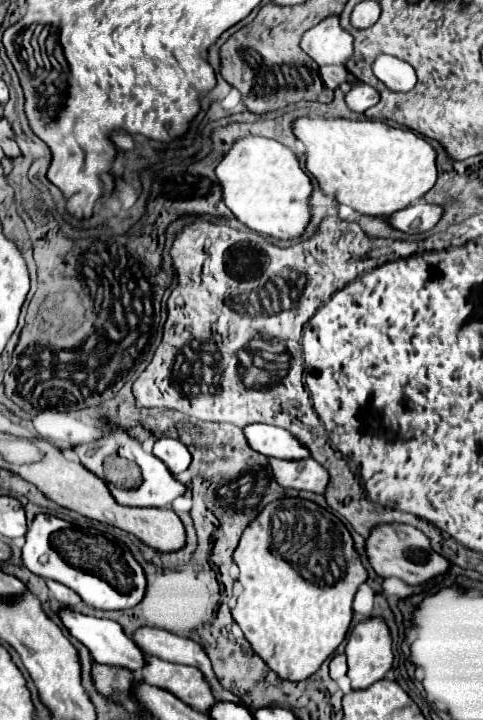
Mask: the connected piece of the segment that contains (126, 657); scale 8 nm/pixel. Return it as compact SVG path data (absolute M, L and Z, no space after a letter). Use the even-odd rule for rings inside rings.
M60 610L60 618L62 618L64 626L70 630L70 634L90 650L94 662L118 666L118 668L130 668L130 672L140 672L146 666L146 658L144 658L142 650L124 634L124 630L118 622L72 612L72 610Z

